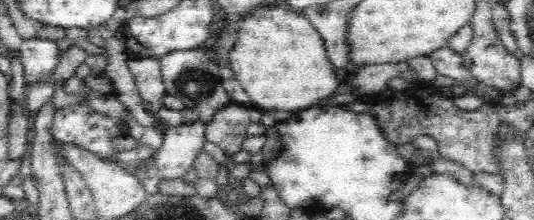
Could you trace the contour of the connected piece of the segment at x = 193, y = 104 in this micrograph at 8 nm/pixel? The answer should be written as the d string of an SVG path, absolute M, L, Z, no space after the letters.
M201 49L174 50L163 54L158 61L167 95L181 99L186 108L198 113L203 123L209 123L217 111L230 104L231 99L222 86L217 63L209 59Z

